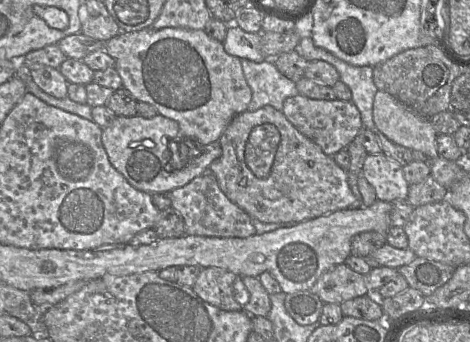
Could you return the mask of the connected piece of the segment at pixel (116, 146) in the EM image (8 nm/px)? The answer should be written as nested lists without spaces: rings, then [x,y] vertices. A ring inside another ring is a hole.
[[[157,114],[152,118],[144,118],[140,115],[135,116],[116,116],[114,121],[106,128],[102,128],[102,144],[109,158],[111,165],[121,173],[124,178],[137,190],[147,193],[169,193],[176,188],[188,184],[205,170],[209,169],[211,163],[222,154],[222,148],[218,141],[206,146],[200,146],[200,155],[192,158],[182,169],[166,171],[166,165],[171,161],[170,142],[175,141],[180,136],[178,123],[168,117]]]

